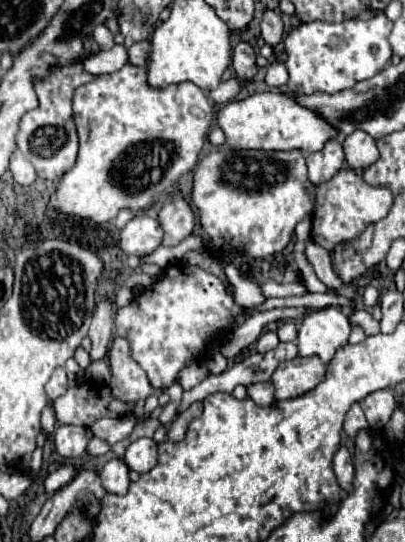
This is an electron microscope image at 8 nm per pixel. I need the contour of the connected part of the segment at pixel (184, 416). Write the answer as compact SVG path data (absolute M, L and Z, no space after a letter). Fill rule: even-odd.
M195 403L195 405L191 405L189 409L181 411L181 413L173 419L173 423L169 425L167 437L169 437L171 441L181 441L181 439L185 437L185 431L187 431L189 423L191 423L195 417L199 417L199 415L201 415L201 403Z

